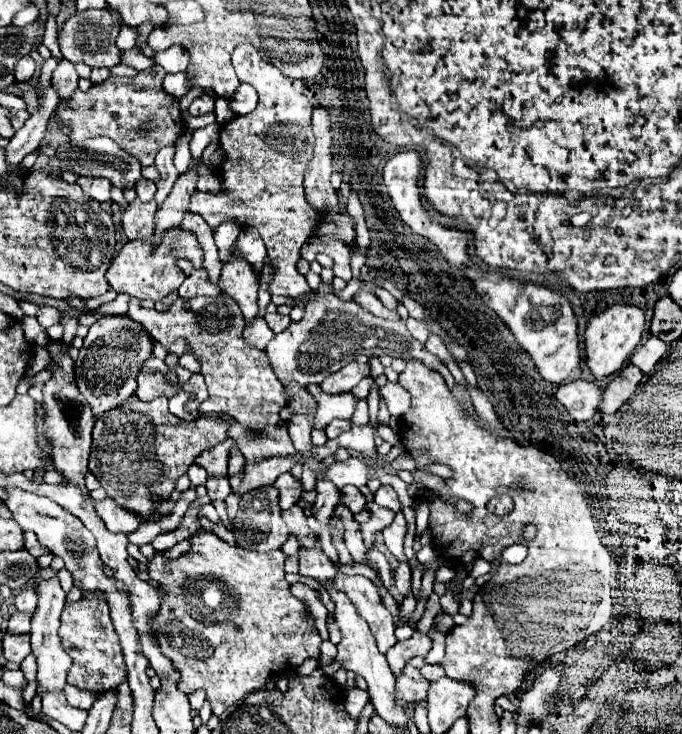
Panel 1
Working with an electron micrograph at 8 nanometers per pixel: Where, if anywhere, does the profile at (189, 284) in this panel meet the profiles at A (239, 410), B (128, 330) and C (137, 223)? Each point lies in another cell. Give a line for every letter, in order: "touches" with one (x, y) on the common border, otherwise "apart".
A: touches (200, 296)
B: apart
C: apart

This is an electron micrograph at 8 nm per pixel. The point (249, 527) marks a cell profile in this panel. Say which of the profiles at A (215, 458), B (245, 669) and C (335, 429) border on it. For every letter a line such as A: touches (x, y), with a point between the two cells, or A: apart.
A: apart
B: touches (256, 550)
C: apart

